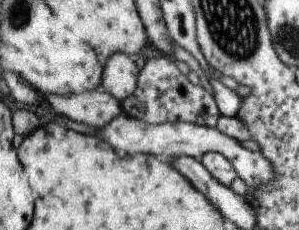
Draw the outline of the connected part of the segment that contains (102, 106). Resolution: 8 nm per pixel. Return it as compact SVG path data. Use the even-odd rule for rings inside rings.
M102 87L93 92L51 94L47 101L61 116L95 128L103 128L124 111L122 101Z

